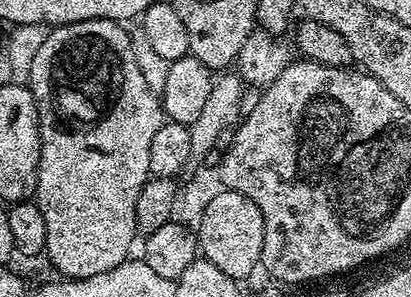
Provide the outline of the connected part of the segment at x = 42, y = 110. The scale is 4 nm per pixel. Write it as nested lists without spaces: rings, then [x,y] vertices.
[[[108,18],[50,29],[29,69],[27,85],[33,93],[41,125],[35,201],[47,224],[44,253],[49,254],[62,279],[96,276],[123,264],[130,257],[133,237],[139,234],[135,204],[139,192],[143,192],[143,184],[151,177],[151,140],[167,119],[160,97],[147,88],[139,73],[133,40],[125,29]]]

